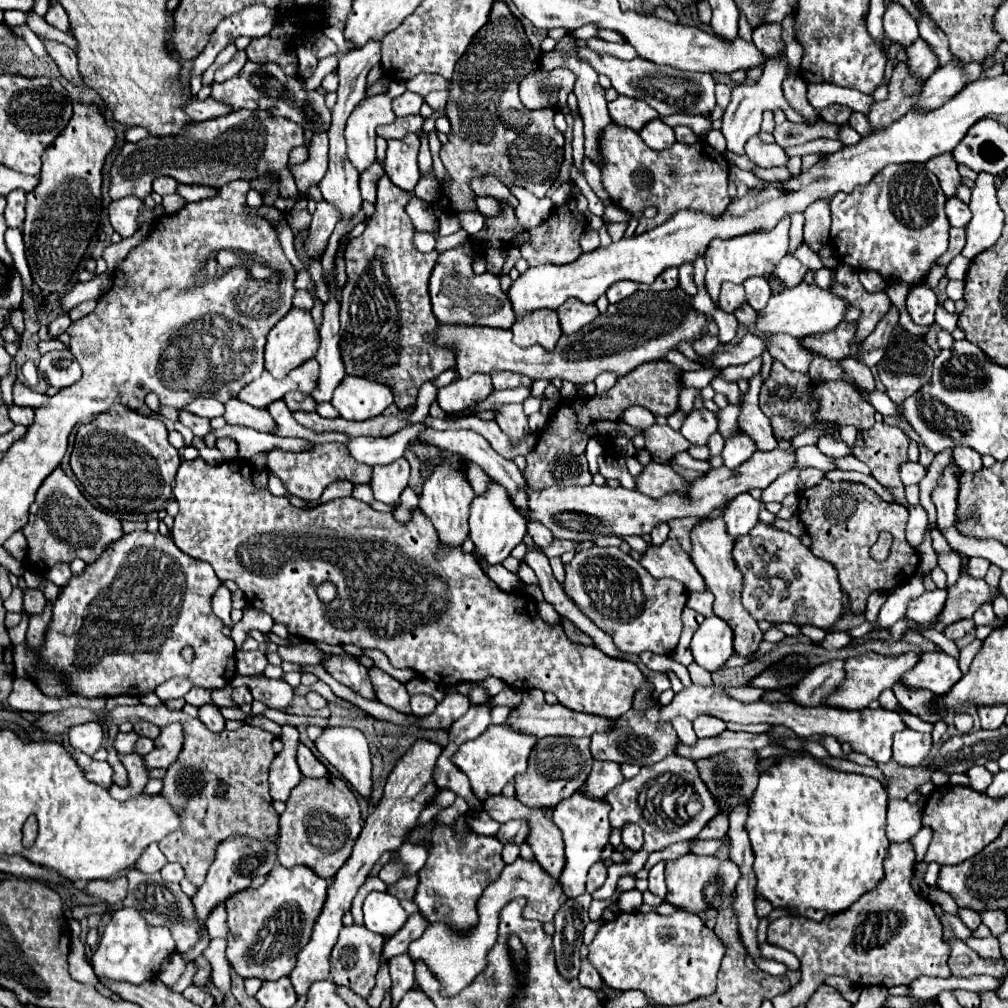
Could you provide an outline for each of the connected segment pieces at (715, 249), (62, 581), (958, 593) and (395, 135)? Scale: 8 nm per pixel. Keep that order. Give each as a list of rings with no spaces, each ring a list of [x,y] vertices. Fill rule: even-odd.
[[[784,217],[772,231],[752,231],[752,235],[738,235],[736,239],[716,239],[716,243],[710,243],[706,251],[706,289],[714,303],[718,303],[720,285],[724,281],[744,283],[744,279],[752,275],[768,275],[780,263],[780,259],[788,255],[788,229],[790,217]]]
[[[56,563],[56,567],[50,567],[50,571],[44,573],[44,579],[52,581],[52,583],[58,585],[58,587],[64,587],[64,585],[68,583],[70,575],[72,575],[70,565],[66,565],[66,563]]]
[[[958,553],[962,559],[962,571],[960,571],[960,579],[956,585],[952,585],[948,589],[948,601],[944,605],[944,613],[940,615],[940,619],[932,625],[938,631],[944,631],[946,625],[960,621],[960,619],[972,619],[974,611],[986,603],[988,599],[994,599],[1000,591],[998,589],[990,589],[986,585],[984,579],[972,579],[968,575],[968,557]]]
[[[420,117],[420,127],[418,125],[382,125],[378,127],[378,135],[384,139],[402,139],[408,131],[420,131],[424,119]]]

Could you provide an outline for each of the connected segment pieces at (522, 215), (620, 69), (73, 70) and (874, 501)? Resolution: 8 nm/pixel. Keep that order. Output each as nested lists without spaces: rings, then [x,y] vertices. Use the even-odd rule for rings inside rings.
[[[510,187],[510,191],[518,197],[520,205],[516,209],[516,219],[520,223],[520,227],[524,229],[532,229],[540,223],[544,223],[548,219],[548,215],[552,213],[552,201],[548,197],[538,199],[534,195],[530,195],[526,189],[520,187]]]
[[[590,47],[580,49],[580,57],[590,61],[592,67],[606,75],[612,81],[612,87],[620,95],[636,97],[646,101],[652,109],[656,109],[662,117],[684,113],[684,115],[706,115],[714,111],[716,107],[716,97],[714,97],[714,77],[710,73],[690,73],[690,71],[678,71],[668,65],[658,65],[658,63],[648,63],[648,59],[632,59],[624,61],[612,55],[596,55]]]
[[[44,43],[48,49],[48,55],[56,61],[60,73],[74,85],[82,85],[84,81],[80,79],[80,71],[78,71],[78,59],[74,57],[74,51],[62,43]]]
[[[824,481],[822,487],[824,491],[828,489],[828,493],[822,493],[820,487],[798,493],[798,517],[810,533],[812,553],[820,559],[828,559],[838,569],[842,591],[848,595],[850,613],[858,615],[866,611],[866,601],[874,591],[882,589],[890,593],[896,587],[908,583],[918,571],[920,555],[904,537],[908,511],[898,503],[884,501],[878,493],[862,483]],[[880,529],[894,533],[894,545],[884,563],[876,563],[868,553],[870,547],[878,541]]]

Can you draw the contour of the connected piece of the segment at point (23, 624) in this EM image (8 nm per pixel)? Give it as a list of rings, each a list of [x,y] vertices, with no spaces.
[[[22,611],[22,621],[16,625],[16,629],[10,629],[10,639],[14,645],[18,645],[22,639],[26,639],[26,629],[28,629],[28,613]]]

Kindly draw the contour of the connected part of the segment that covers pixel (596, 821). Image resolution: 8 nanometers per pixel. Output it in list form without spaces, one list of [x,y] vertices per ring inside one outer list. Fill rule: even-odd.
[[[576,791],[568,799],[562,799],[554,807],[552,819],[558,825],[558,829],[562,831],[564,845],[566,845],[566,867],[558,881],[562,885],[564,895],[570,899],[584,893],[586,873],[596,861],[600,861],[600,853],[602,853],[604,845],[608,843],[608,835],[612,829],[608,823],[608,813],[610,813],[610,807],[608,807],[608,803],[604,803],[604,797],[588,799],[588,795],[580,795],[580,791]]]

